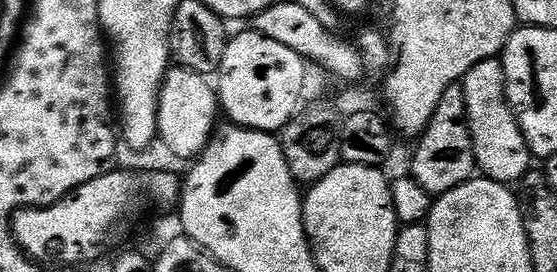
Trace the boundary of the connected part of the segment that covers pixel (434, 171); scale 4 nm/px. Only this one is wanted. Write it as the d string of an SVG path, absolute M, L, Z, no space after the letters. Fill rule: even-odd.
M456 82L445 86L445 94L441 94L441 99L437 101L437 110L433 110L429 122L419 133L414 144L415 153L411 156L409 174L417 182L421 182L421 186L425 186L427 192L438 194L445 190L453 190L453 186L476 175L462 83Z

